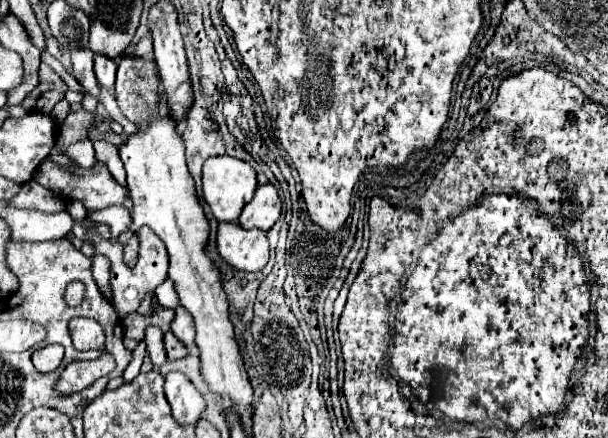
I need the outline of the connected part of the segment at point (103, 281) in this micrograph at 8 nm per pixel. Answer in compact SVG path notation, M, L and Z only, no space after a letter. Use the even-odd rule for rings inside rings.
M94 255L92 257L92 273L94 273L94 279L98 283L98 289L102 291L102 295L114 305L112 301L112 289L110 289L110 261L102 255Z

